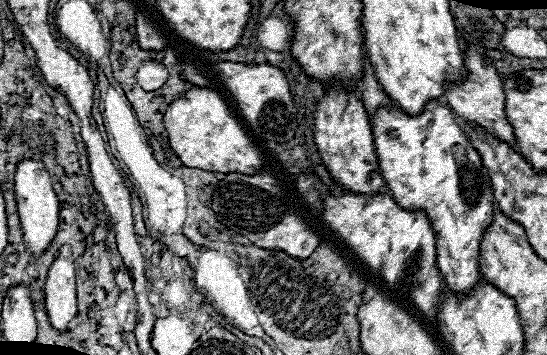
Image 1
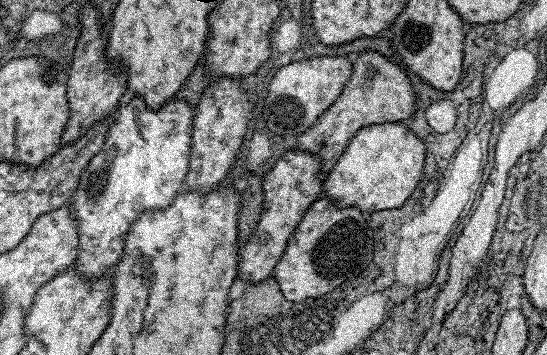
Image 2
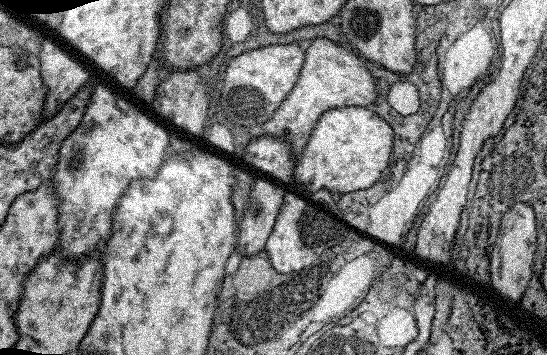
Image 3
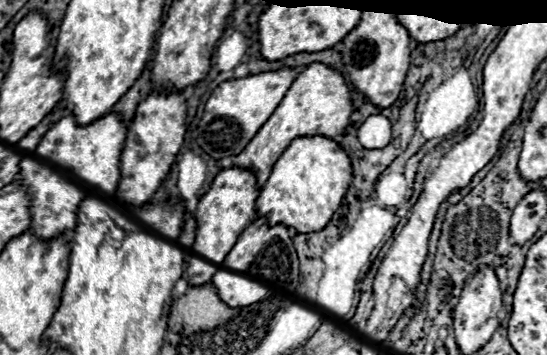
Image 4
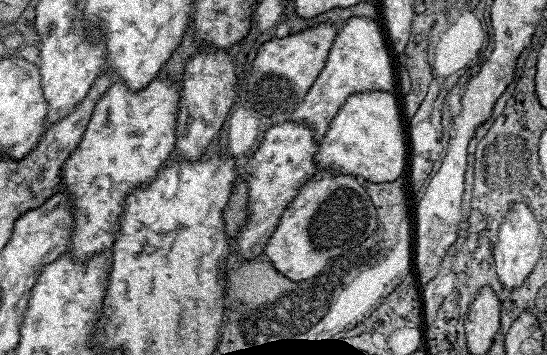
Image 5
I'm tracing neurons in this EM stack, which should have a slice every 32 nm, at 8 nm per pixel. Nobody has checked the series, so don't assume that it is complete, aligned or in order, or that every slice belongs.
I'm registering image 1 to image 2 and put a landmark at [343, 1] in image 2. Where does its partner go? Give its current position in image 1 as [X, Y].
[213, 5]

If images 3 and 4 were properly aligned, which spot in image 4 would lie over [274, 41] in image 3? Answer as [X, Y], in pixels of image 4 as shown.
[264, 69]

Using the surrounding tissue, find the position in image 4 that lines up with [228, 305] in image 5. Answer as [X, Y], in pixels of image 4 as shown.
[170, 325]

